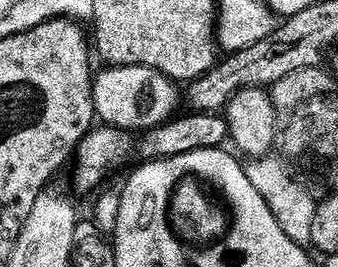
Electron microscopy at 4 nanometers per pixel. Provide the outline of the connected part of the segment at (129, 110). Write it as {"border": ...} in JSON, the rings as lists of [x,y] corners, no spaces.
{"border":[[[108,66],[94,76],[93,99],[96,116],[106,126],[116,127],[118,131],[136,133],[150,132],[160,128],[180,110],[181,87],[168,75],[148,67],[112,67]]]}

